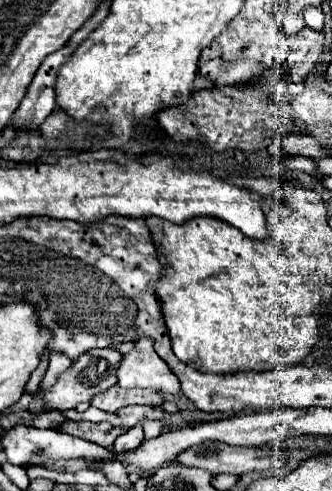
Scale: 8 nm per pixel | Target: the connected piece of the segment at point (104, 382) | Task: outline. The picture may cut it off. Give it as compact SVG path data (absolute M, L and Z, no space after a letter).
M91 349L87 353L83 353L77 363L73 363L59 379L57 383L51 387L51 391L37 391L37 395L33 397L33 403L29 405L29 411L33 413L41 413L43 411L43 403L47 405L47 409L75 409L79 403L91 403L91 399L103 391L107 391L109 387L113 387L117 383L117 369L121 363L123 355L115 349Z

